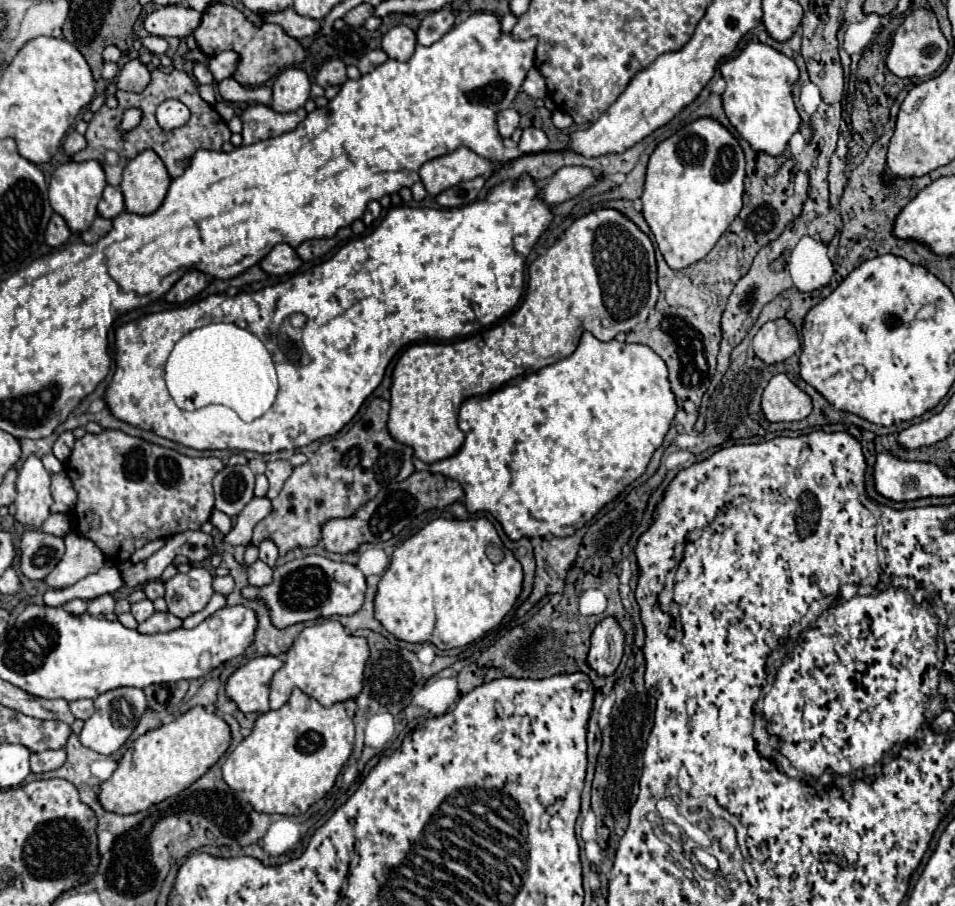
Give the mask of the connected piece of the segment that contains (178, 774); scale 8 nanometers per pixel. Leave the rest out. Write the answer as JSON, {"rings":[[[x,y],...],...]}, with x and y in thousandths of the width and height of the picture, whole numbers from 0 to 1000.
{"rings":[[[206,778],[183,796],[154,807],[150,813],[146,813],[139,825],[135,825],[127,836],[123,851],[116,855],[118,860],[112,860],[106,866],[104,886],[110,895],[125,900],[152,895],[154,891],[190,875],[208,858],[213,858],[240,827],[240,822],[240,800],[227,787]]]}

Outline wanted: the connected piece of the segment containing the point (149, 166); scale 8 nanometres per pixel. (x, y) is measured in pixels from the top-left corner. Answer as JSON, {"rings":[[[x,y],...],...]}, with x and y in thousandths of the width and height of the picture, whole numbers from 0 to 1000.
{"rings":[[[158,164],[137,175],[129,189],[127,211],[131,217],[131,233],[141,237],[156,237],[166,231],[177,209],[177,191]]]}

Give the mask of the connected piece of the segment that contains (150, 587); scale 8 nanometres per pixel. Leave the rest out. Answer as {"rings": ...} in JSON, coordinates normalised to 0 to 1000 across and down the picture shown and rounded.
{"rings":[[[156,641],[150,646],[150,652],[154,655],[154,661],[162,663],[164,659],[173,657],[173,643],[171,641]]]}

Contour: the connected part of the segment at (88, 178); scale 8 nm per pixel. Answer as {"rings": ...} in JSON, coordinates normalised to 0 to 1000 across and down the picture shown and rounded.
{"rings":[[[72,178],[55,189],[51,200],[51,224],[55,233],[68,242],[79,262],[83,262],[89,253],[93,253],[97,242],[102,240],[102,224],[106,220],[110,204],[112,204],[110,191],[102,178],[87,178],[87,180]]]}

